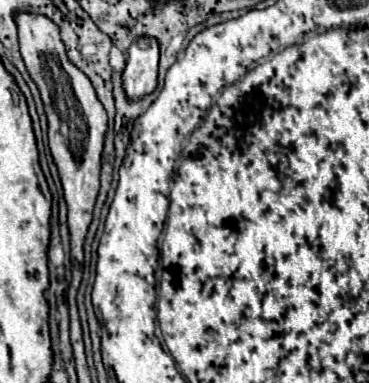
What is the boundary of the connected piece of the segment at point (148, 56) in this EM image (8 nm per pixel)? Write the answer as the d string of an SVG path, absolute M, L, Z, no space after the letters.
M138 38L128 48L128 60L122 72L122 88L128 100L140 100L156 90L158 54L158 42L154 38Z

